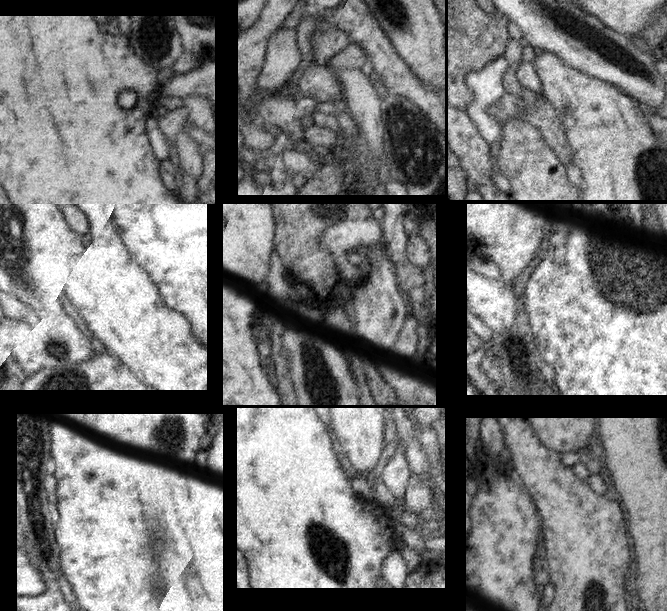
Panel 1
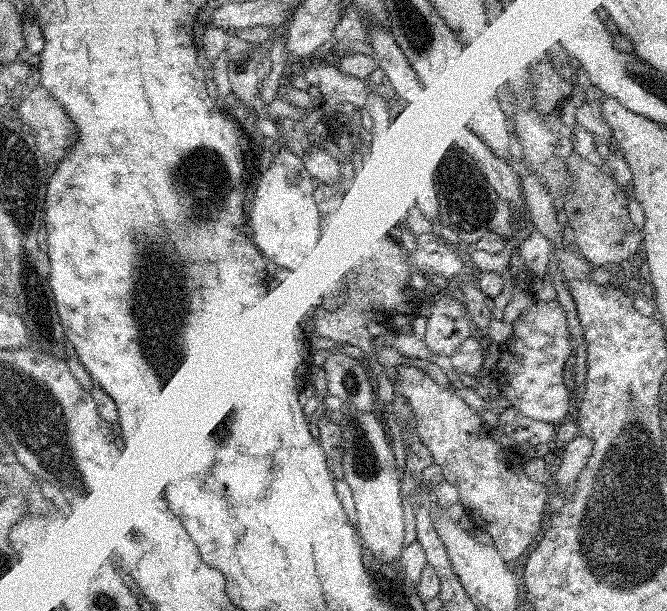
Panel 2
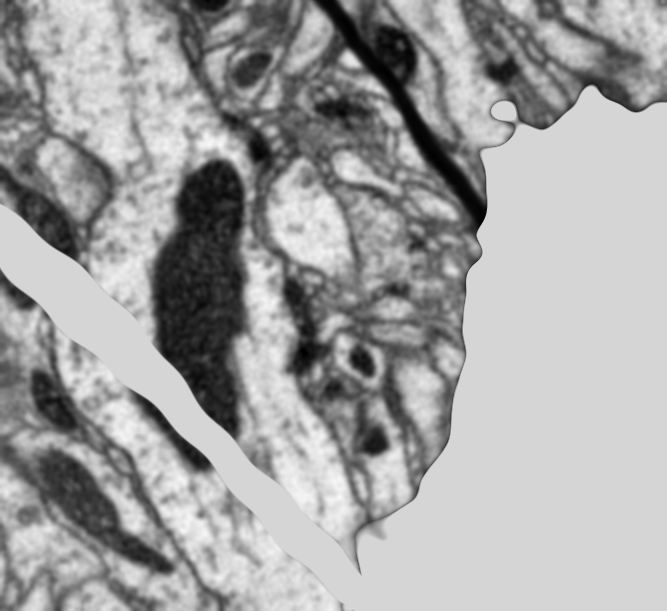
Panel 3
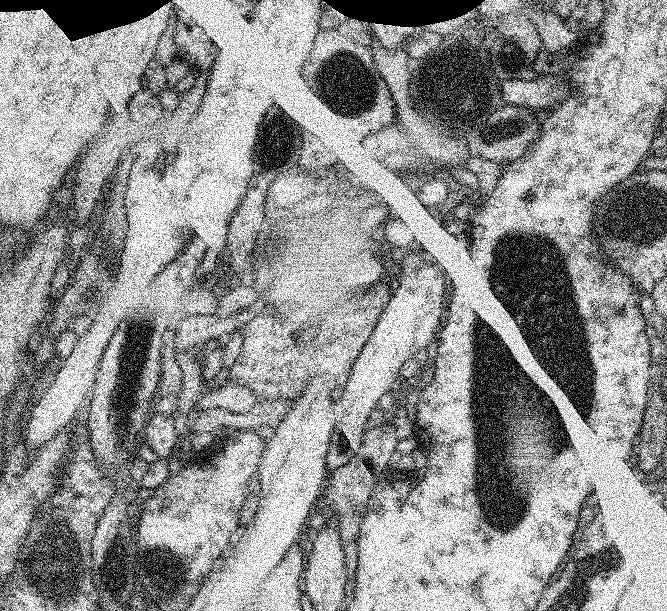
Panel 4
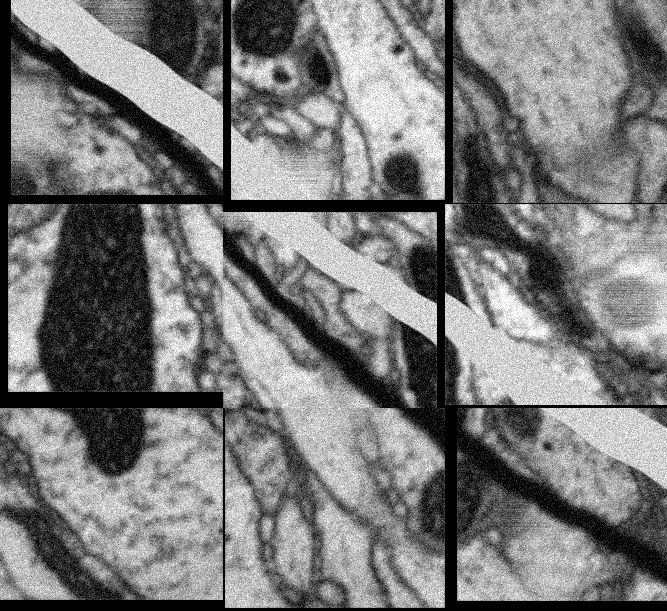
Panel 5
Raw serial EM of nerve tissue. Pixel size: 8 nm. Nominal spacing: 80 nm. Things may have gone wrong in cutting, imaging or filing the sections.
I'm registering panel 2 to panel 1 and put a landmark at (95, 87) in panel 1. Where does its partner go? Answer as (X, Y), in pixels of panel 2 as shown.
(150, 13)

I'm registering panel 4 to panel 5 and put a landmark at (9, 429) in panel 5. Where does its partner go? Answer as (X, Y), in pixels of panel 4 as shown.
(627, 451)

